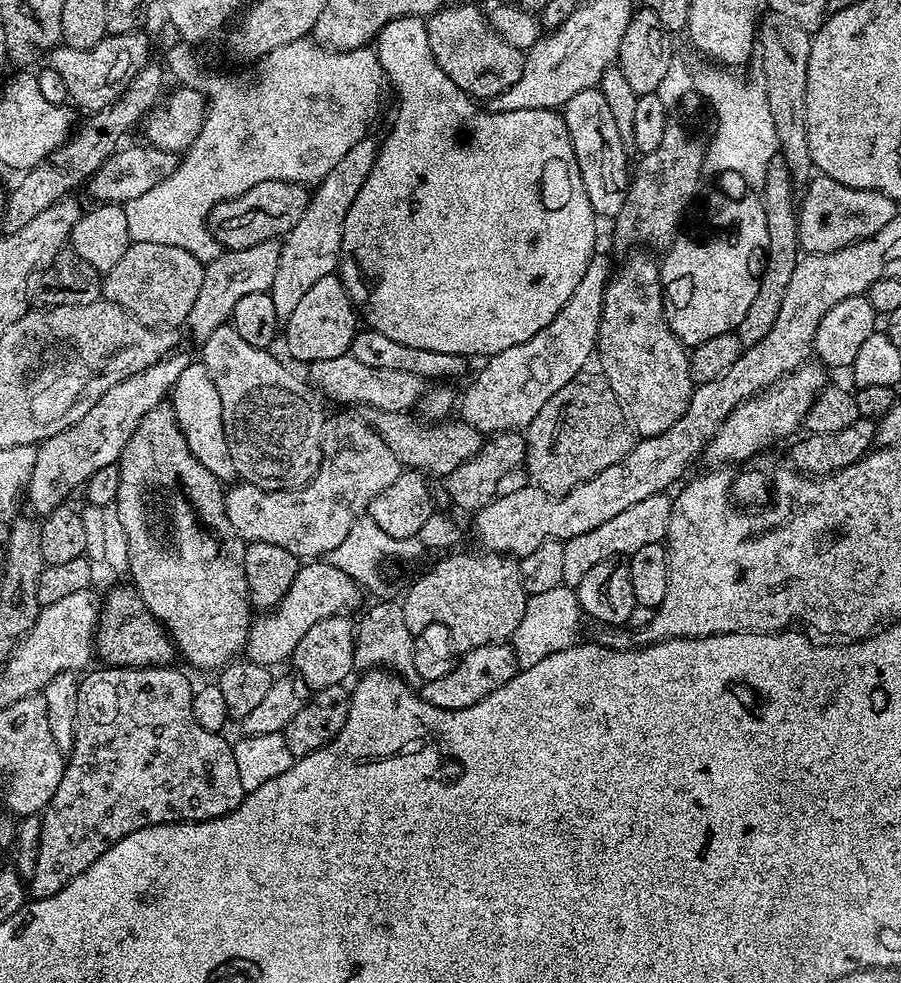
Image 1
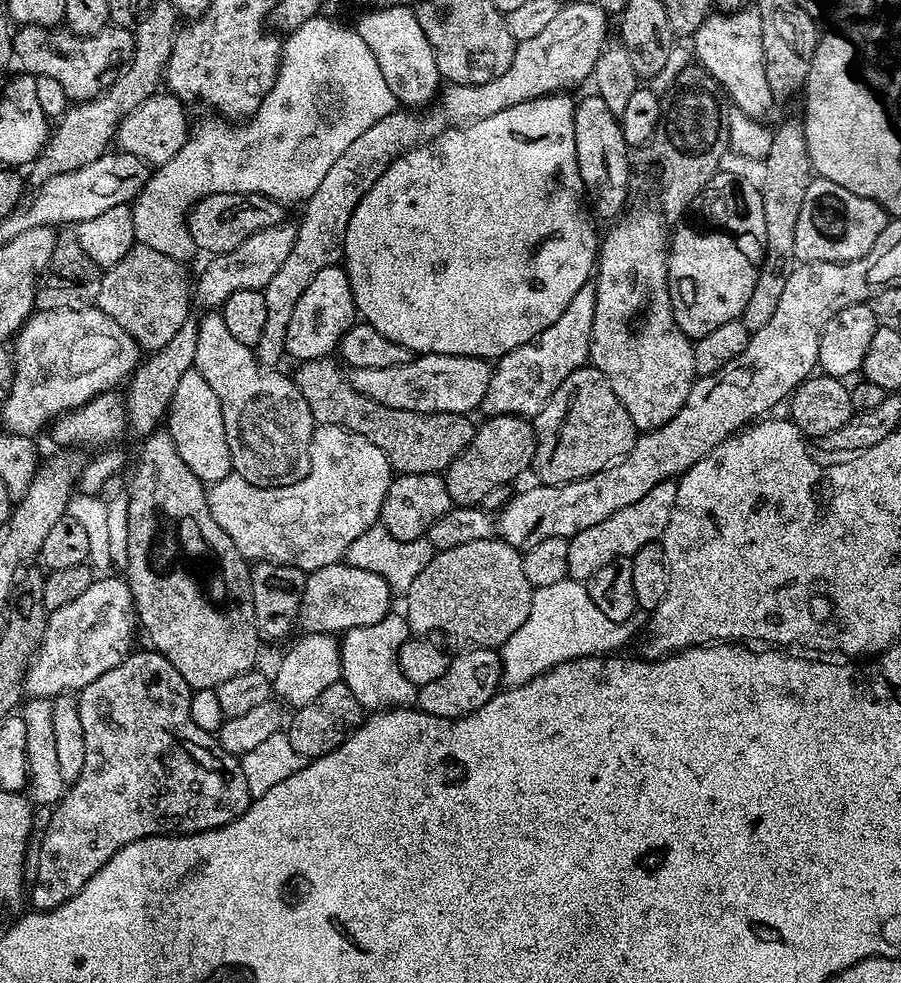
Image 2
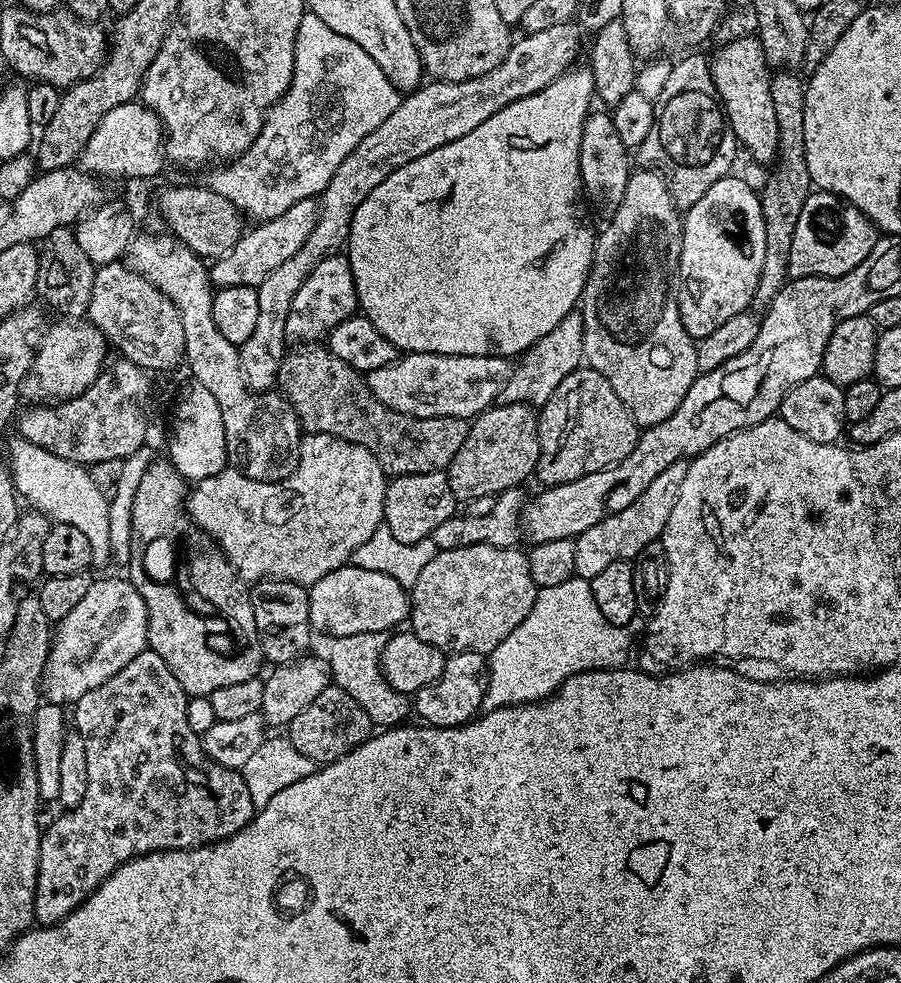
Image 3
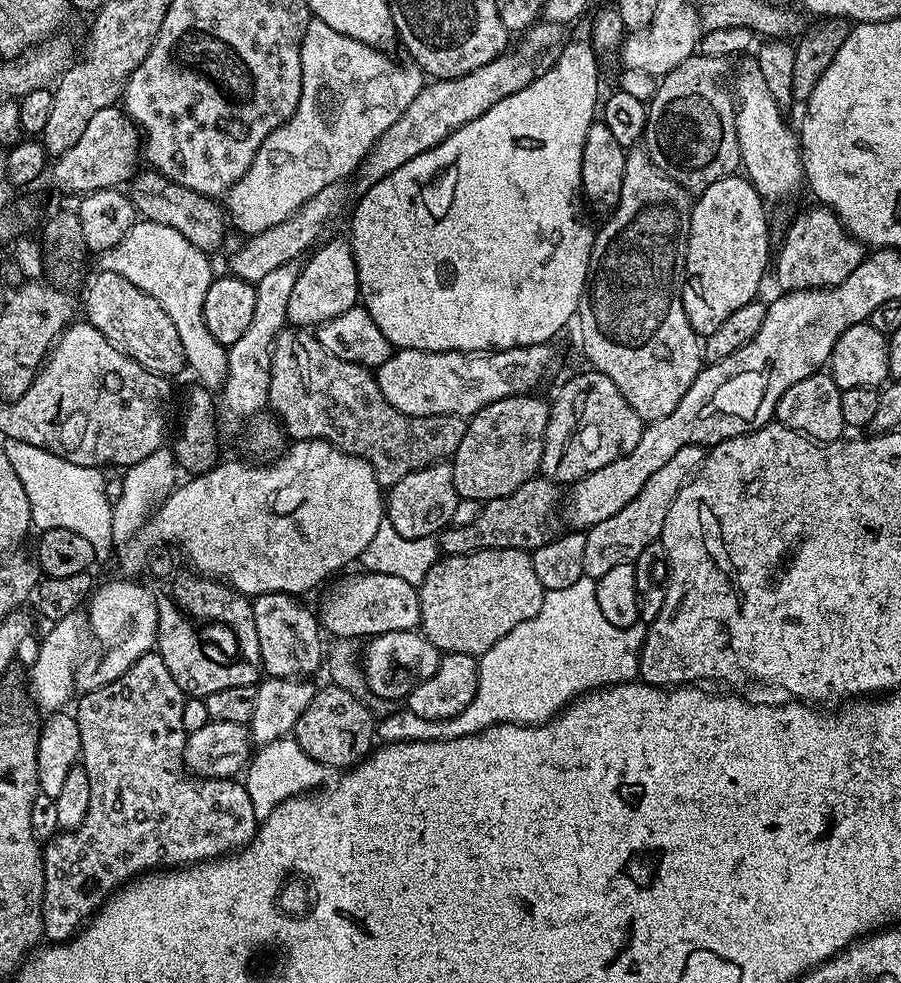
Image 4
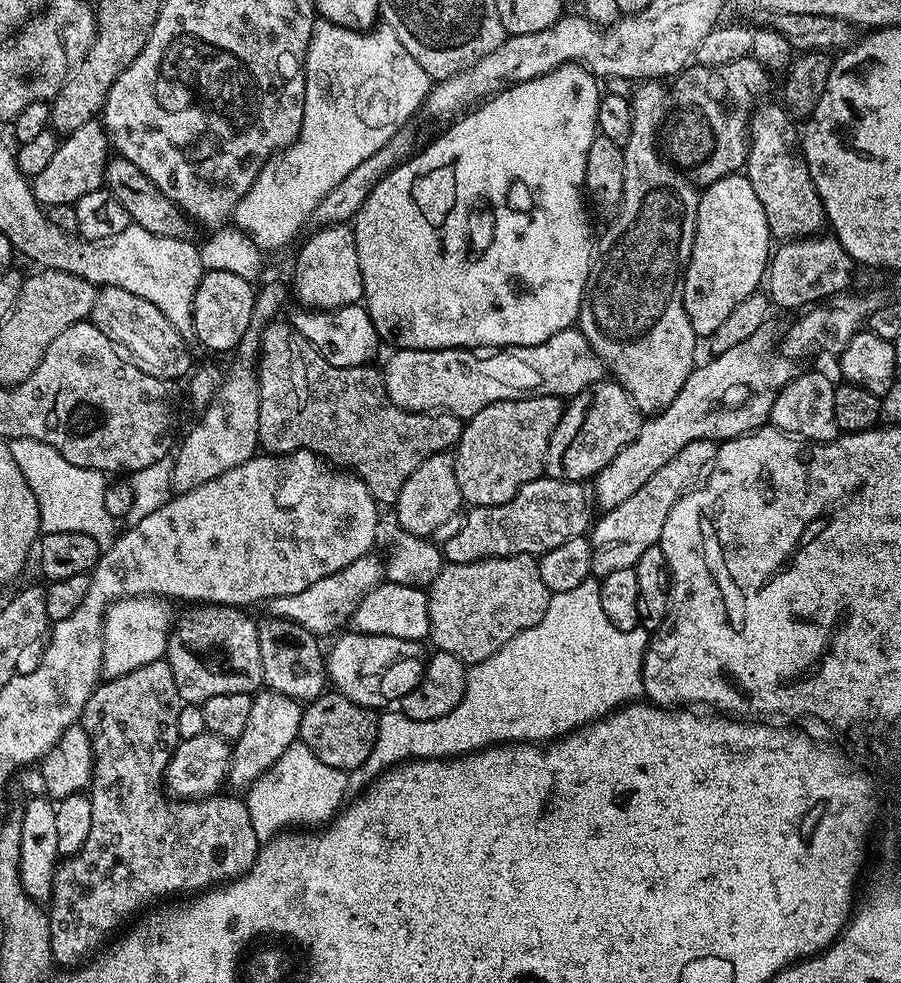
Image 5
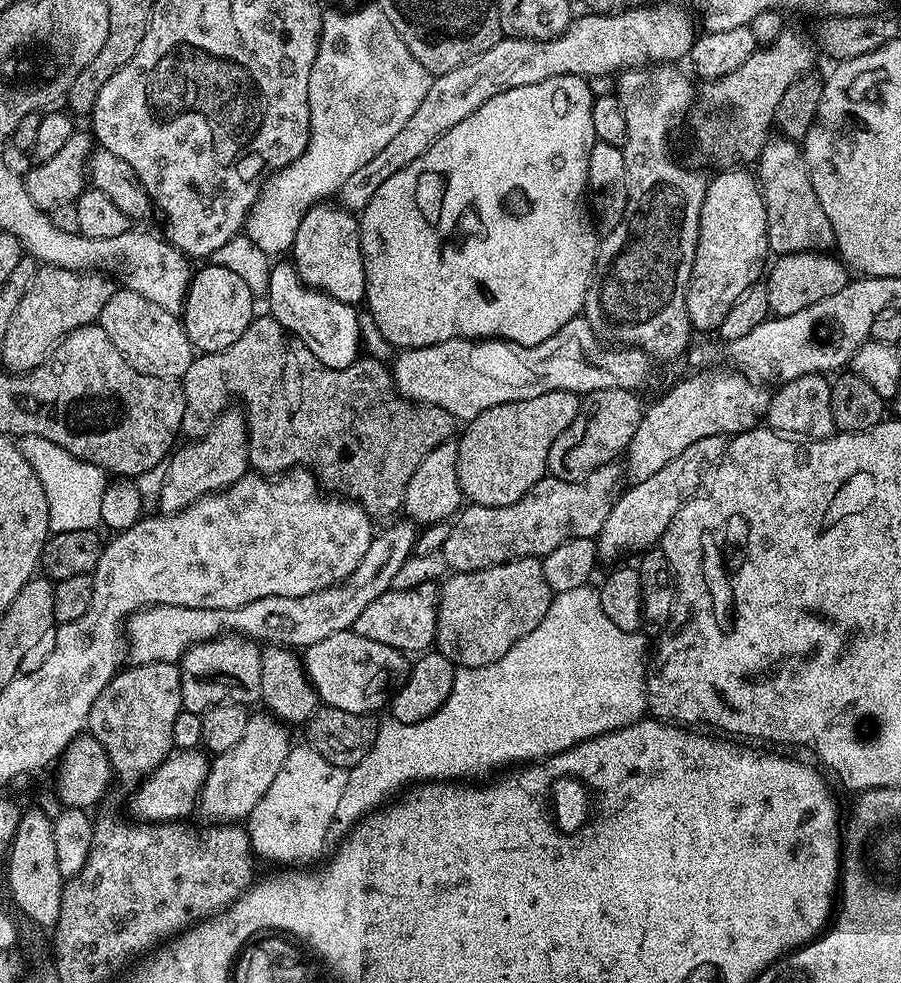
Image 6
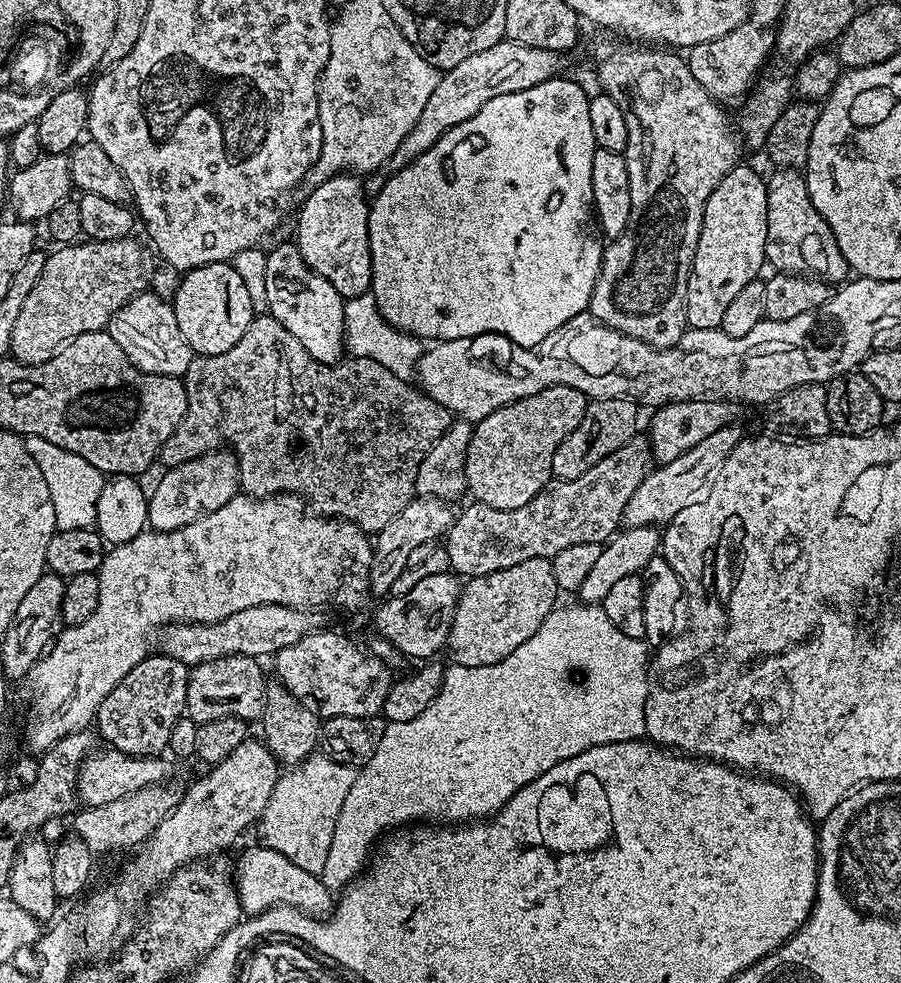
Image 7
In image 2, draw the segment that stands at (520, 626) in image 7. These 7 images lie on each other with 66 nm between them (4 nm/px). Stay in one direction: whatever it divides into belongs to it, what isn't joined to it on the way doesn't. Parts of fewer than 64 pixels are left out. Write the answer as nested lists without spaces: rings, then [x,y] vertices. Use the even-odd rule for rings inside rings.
[[[485,538],[466,542],[463,546],[454,546],[450,550],[436,552],[432,561],[414,578],[414,586],[406,594],[408,600],[409,630],[412,634],[436,634],[441,632],[449,636],[454,643],[464,648],[499,649],[526,622],[526,614],[530,614],[532,590],[530,582],[526,582],[526,574],[522,571],[524,557],[521,549],[510,546],[499,538]]]

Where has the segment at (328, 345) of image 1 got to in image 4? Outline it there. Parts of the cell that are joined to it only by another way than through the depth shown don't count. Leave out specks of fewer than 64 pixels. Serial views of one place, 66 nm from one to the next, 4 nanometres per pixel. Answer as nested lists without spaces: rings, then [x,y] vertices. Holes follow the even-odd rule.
[[[347,239],[327,240],[303,261],[298,282],[294,282],[294,291],[290,294],[290,306],[286,306],[288,324],[301,330],[315,330],[330,322],[330,318],[346,314],[346,310],[357,307],[360,299],[358,270],[352,257],[351,243]]]

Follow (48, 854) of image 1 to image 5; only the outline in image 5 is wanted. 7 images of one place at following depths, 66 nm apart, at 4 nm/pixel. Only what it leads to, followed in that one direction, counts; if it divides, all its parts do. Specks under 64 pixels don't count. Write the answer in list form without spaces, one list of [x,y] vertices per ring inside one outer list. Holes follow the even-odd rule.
[[[167,659],[155,660],[146,666],[138,666],[138,670],[130,670],[130,674],[122,674],[113,680],[105,679],[103,682],[97,684],[95,690],[92,691],[90,698],[86,702],[82,723],[92,743],[93,759],[92,783],[90,785],[90,799],[92,801],[90,838],[86,838],[82,850],[78,850],[72,856],[67,857],[53,874],[53,888],[50,899],[50,906],[52,906],[52,908],[49,907],[47,909],[47,914],[48,921],[50,922],[52,958],[57,965],[79,965],[89,954],[95,953],[101,946],[107,945],[110,938],[115,937],[129,921],[139,917],[145,910],[151,909],[153,905],[160,902],[155,902],[155,900],[160,900],[163,896],[172,896],[175,892],[184,892],[180,894],[199,893],[201,890],[207,890],[229,880],[235,880],[236,877],[243,876],[245,872],[248,872],[250,866],[254,866],[256,856],[260,853],[262,847],[262,841],[258,838],[258,834],[254,834],[254,825],[250,822],[250,810],[248,809],[247,803],[245,803],[241,797],[239,800],[236,796],[220,796],[221,794],[213,794],[199,800],[178,800],[169,798],[162,791],[162,785],[165,783],[166,773],[168,771],[168,763],[174,754],[176,745],[181,741],[180,735],[178,734],[178,710],[180,709],[181,703],[182,701],[178,694],[178,686],[174,686],[174,670],[170,670]]]

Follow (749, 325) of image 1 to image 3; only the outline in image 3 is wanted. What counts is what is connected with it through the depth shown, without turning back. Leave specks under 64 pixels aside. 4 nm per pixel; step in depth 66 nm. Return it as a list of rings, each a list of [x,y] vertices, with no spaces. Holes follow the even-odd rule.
[[[776,70],[772,72],[772,81],[770,82],[770,102],[774,102],[774,114],[778,118],[778,150],[776,151],[776,159],[771,165],[772,173],[768,176],[768,181],[764,184],[764,189],[759,189],[758,195],[760,205],[762,206],[762,222],[766,222],[766,258],[762,258],[762,274],[758,274],[758,290],[754,290],[754,298],[752,299],[752,308],[758,310],[766,310],[770,306],[770,302],[778,294],[778,290],[782,290],[782,286],[787,284],[790,277],[788,275],[788,263],[790,262],[790,238],[794,238],[794,229],[798,226],[798,218],[802,215],[802,205],[805,204],[808,193],[813,191],[814,185],[808,167],[806,166],[806,150],[804,149],[804,90],[806,87],[803,79],[796,77],[797,73],[792,70]]]

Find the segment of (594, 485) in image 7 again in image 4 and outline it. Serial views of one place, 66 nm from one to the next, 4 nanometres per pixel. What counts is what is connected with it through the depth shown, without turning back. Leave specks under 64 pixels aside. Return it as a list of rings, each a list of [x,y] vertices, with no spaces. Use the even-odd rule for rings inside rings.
[[[543,478],[527,480],[510,495],[487,501],[482,514],[478,514],[478,518],[470,526],[461,528],[449,526],[439,533],[438,543],[441,553],[449,556],[461,556],[483,548],[522,548],[525,550],[537,548],[556,539],[561,531],[562,520],[558,515],[561,508],[561,485]]]

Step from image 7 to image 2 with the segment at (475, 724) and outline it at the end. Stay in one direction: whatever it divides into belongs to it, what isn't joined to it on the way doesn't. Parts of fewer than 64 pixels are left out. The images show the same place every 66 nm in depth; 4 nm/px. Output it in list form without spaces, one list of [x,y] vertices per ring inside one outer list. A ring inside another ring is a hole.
[[[578,580],[553,582],[550,586],[533,588],[530,614],[526,614],[526,622],[510,634],[510,638],[499,649],[503,683],[517,688],[530,682],[535,676],[556,668],[562,662],[577,660],[583,656],[604,656],[616,654],[620,647],[639,633],[642,620],[639,615],[622,622],[614,622],[594,606],[588,593],[587,583]]]

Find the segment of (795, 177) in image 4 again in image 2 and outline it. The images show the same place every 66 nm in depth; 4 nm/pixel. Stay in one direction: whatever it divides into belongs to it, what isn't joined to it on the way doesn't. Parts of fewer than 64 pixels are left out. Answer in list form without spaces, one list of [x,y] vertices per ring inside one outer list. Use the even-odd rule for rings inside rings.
[[[728,10],[720,14],[724,16],[716,15],[707,16],[690,38],[696,60],[724,87],[739,115],[764,118],[774,97],[766,82],[760,18],[752,10]]]

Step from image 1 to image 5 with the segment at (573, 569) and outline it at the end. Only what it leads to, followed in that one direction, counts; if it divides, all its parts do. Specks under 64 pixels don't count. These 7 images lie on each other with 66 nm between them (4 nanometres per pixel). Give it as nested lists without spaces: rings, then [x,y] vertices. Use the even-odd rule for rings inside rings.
[[[699,440],[690,442],[690,446],[682,446],[662,470],[650,477],[650,482],[642,486],[622,502],[622,506],[614,506],[603,513],[604,516],[595,521],[590,529],[592,541],[592,576],[603,578],[614,570],[635,568],[638,558],[642,558],[645,550],[660,543],[662,526],[666,526],[666,514],[670,514],[673,506],[680,501],[684,493],[689,491],[711,469],[716,460],[715,440]],[[701,475],[701,476],[700,476]],[[700,476],[700,477],[699,477]],[[697,479],[697,480],[696,480]],[[696,480],[696,481],[695,481]]]

